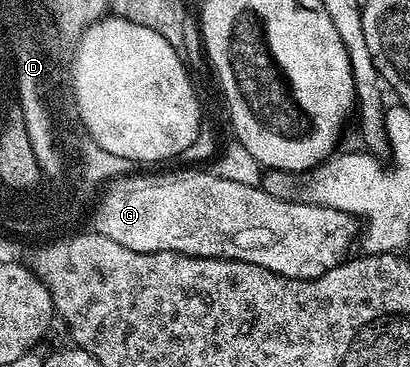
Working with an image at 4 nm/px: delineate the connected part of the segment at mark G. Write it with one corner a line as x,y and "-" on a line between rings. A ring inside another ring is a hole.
190,166
178,170
182,172
166,172
163,176
129,174
115,179
101,193
93,209
93,231
99,232
104,238
112,238
112,242
120,242
120,246
128,246
128,250
179,252
217,260
243,260
293,280
320,278
320,274
332,270
351,255
350,247
353,244
355,247
360,224
347,212
341,212
339,208
326,208
322,204
303,202
301,199
281,200
280,197
265,192
262,186
226,180
214,170
197,170
197,167

